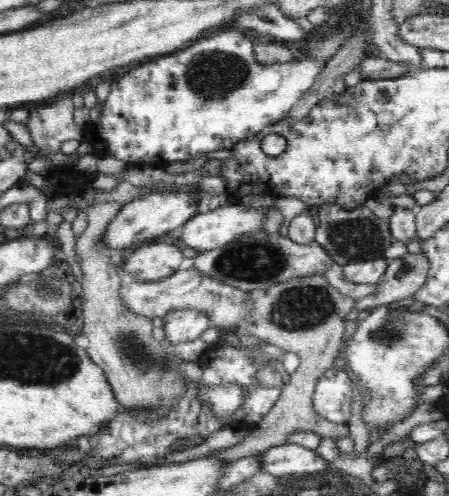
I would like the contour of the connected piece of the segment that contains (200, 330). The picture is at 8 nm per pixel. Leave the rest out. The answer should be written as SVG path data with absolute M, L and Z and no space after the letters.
M172 310L163 317L167 344L182 344L200 338L210 328L209 316L198 310Z

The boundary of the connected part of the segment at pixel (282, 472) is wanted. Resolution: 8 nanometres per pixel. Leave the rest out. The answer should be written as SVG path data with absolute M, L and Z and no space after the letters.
M286 443L260 453L264 472L287 479L293 474L314 474L330 467L314 450L295 443Z

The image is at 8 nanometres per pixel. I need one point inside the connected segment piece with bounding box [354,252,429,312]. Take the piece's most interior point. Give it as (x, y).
(405, 276)

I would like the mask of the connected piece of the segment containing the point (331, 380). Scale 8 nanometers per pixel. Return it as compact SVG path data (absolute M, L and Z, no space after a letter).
M330 366L318 380L313 396L313 408L318 417L336 424L347 424L351 419L354 387L345 370Z

